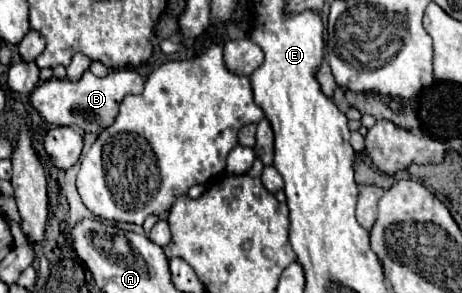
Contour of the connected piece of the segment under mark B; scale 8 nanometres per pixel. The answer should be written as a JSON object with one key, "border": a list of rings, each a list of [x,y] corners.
{"border":[[[87,70],[83,78],[77,82],[71,82],[67,78],[63,80],[51,78],[47,82],[37,84],[35,90],[31,92],[31,104],[49,124],[69,126],[83,132],[99,132],[115,122],[123,98],[127,94],[139,94],[141,90],[143,90],[143,78],[135,70],[117,70],[117,72],[113,70],[103,78]]]}

